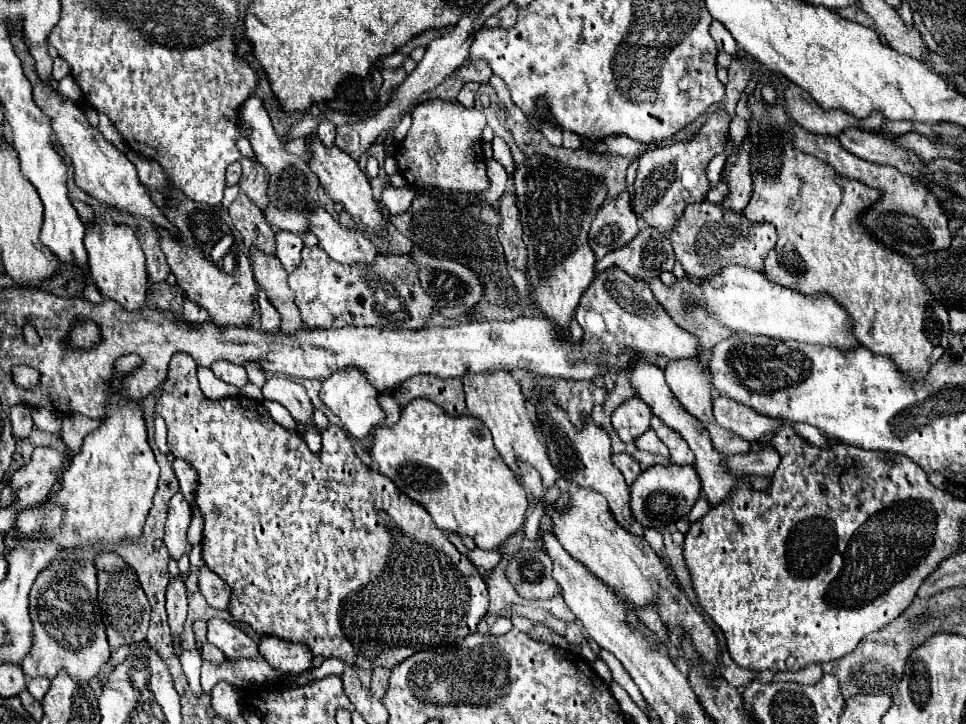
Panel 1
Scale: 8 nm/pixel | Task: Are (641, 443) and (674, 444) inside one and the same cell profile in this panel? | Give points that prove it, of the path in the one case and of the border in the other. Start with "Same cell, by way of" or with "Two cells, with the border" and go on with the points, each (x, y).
Two cells, with the border (650, 428), (653, 429), (653, 431), (657, 434), (657, 437), (659, 437), (659, 439), (666, 445), (666, 448), (669, 450), (670, 453), (669, 457)

